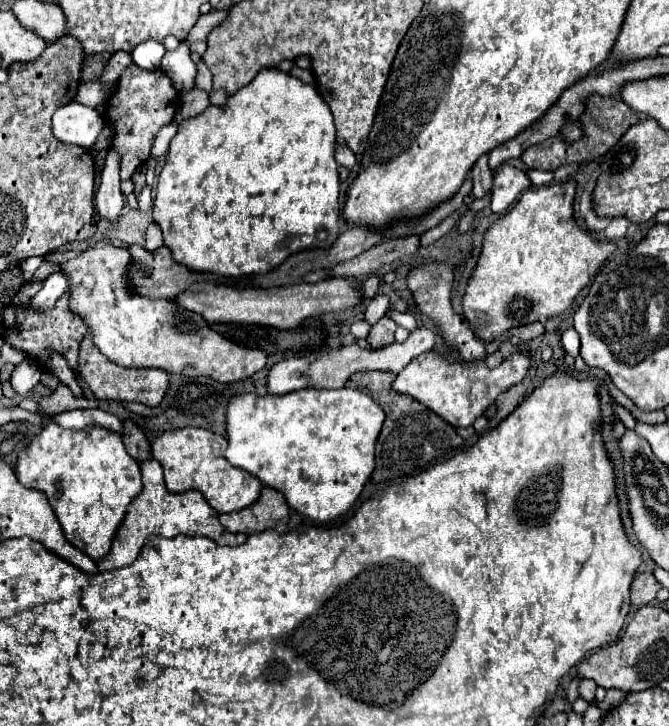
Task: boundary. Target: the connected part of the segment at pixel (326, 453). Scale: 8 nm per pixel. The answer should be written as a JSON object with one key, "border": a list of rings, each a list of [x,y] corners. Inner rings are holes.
{"border":[[[305,388],[283,396],[241,394],[227,404],[227,450],[225,458],[259,478],[265,486],[285,494],[287,504],[317,524],[325,524],[345,514],[359,498],[375,468],[375,442],[385,420],[383,408],[357,388],[319,390]]]}

